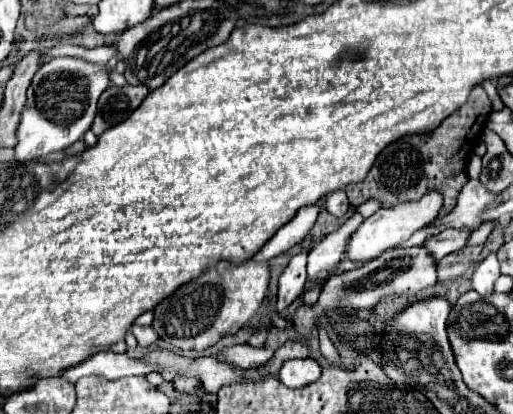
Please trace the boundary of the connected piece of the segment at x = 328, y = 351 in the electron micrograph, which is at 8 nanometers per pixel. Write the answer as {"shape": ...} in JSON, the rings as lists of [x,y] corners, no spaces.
{"shape":[[[319,325],[318,335],[320,342],[320,350],[322,355],[330,362],[337,364],[340,362],[340,356],[336,351],[334,344],[330,341],[325,329]]]}

